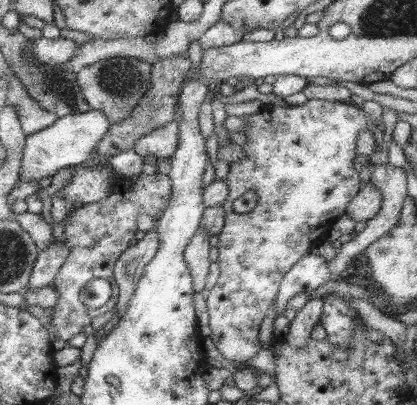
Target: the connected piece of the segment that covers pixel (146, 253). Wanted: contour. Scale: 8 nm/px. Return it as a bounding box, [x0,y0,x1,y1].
[112,226,158,316]

